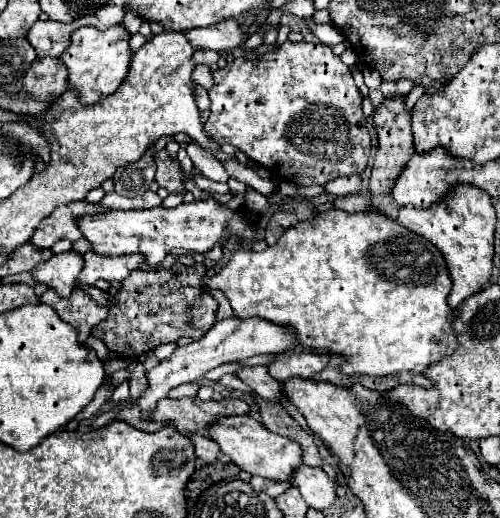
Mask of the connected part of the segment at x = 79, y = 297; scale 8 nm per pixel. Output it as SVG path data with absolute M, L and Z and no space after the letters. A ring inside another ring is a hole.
M50 288L40 296L40 304L48 304L56 310L56 314L74 326L78 330L78 342L84 344L84 340L90 336L92 328L100 324L106 316L106 308L100 308L88 294L84 294L80 288L74 288L68 300L60 300L56 292Z

